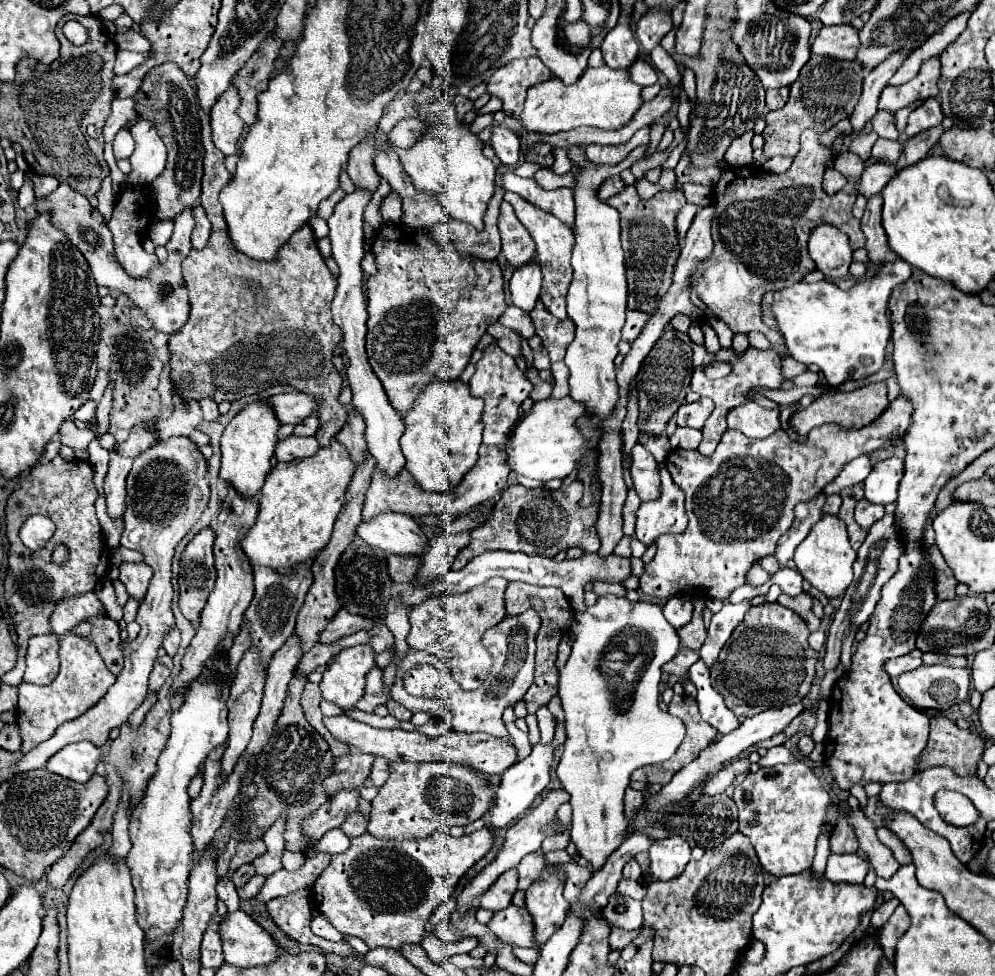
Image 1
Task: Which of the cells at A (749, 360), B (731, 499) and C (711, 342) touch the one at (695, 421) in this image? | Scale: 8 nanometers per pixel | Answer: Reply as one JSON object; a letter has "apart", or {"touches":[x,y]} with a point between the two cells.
{"A":{"touches":[711,411]},"B":"apart","C":"apart"}

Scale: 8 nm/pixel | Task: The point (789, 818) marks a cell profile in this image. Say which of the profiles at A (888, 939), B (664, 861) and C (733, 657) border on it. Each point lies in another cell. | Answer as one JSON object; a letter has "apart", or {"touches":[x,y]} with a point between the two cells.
{"A":"apart","B":"apart","C":"apart"}

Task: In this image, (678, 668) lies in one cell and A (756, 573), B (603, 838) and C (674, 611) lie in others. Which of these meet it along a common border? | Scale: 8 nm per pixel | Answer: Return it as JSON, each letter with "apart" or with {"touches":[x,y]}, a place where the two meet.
{"A":"apart","B":{"touches":[673,658]},"C":"apart"}

